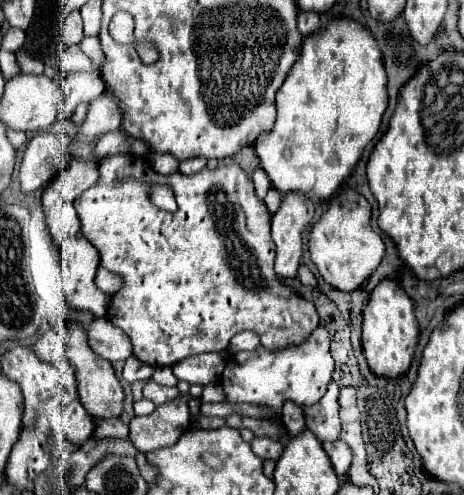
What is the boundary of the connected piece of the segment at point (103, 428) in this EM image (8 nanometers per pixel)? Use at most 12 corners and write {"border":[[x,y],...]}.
{"border":[[122,419],[96,421],[94,439],[128,439]]}

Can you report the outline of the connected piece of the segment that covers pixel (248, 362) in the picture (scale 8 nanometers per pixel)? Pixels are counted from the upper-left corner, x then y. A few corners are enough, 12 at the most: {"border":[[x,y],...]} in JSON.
{"border":[[324,327],[290,351],[234,353],[228,401],[314,405],[332,381]]}

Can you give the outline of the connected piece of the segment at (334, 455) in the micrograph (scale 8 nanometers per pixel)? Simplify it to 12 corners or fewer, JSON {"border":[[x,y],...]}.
{"border":[[344,441],[322,443],[338,475],[348,473],[352,451]]}

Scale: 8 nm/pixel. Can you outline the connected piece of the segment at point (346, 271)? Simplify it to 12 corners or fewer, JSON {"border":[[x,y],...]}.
{"border":[[348,189],[310,231],[326,283],[360,289],[384,257],[372,207]]}

